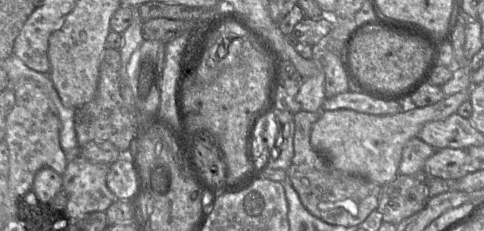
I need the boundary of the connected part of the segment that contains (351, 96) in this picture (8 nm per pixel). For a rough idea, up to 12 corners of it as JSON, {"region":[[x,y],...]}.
{"region":[[349,90],[326,98],[322,110],[393,115],[407,104]]}

